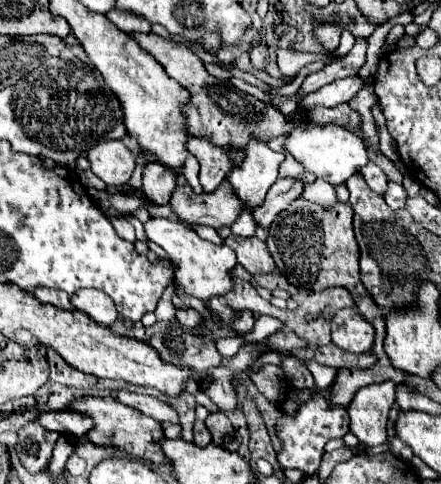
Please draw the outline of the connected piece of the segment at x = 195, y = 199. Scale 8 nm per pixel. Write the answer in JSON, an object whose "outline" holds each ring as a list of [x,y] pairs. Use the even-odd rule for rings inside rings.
{"outline":[[[224,179],[220,187],[212,193],[194,195],[188,183],[176,185],[170,205],[174,213],[186,225],[208,225],[214,229],[230,227],[240,213],[246,209],[246,201],[242,201],[234,189],[230,189],[230,181]]]}

